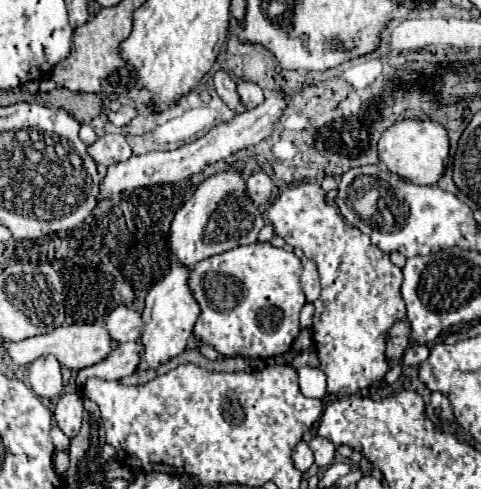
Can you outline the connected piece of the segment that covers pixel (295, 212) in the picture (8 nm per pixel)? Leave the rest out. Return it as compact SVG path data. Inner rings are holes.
M314 182L292 186L274 200L274 204L268 210L268 218L274 224L276 234L282 236L286 244L300 246L302 252L318 264L322 294L314 302L316 312L314 312L314 324L312 324L312 338L316 342L320 370L328 378L328 394L352 396L362 388L378 384L390 368L384 354L384 348L386 348L384 336L394 322L404 320L404 300L400 296L402 270L394 266L388 254L382 252L378 246L374 246L364 232L344 224L344 218L340 216L340 212L332 204L328 204L324 196L326 192Z

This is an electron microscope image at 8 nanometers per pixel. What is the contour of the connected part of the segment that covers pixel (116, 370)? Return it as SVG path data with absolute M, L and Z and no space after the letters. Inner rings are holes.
M128 342L128 344L118 344L114 348L114 352L110 352L110 356L106 356L106 360L100 360L98 364L90 366L90 368L82 368L76 374L76 386L82 388L86 384L88 378L100 378L100 380L120 380L124 376L134 374L136 366L138 366L138 354L140 354L142 346L136 342Z

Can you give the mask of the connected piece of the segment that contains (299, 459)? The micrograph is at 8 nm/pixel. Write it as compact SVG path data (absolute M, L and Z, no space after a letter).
M300 440L300 442L296 444L296 448L294 448L294 452L292 452L292 460L294 460L294 464L296 464L296 468L298 468L300 472L306 472L306 470L314 464L314 456L312 456L312 450L310 450L308 442Z

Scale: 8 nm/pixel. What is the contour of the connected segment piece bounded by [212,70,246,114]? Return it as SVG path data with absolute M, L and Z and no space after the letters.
M218 70L218 72L212 76L212 80L214 80L214 88L216 88L218 96L226 102L228 108L232 108L232 110L238 112L238 114L246 112L246 108L242 106L238 94L236 94L236 82L230 78L230 74L228 74L226 70Z

